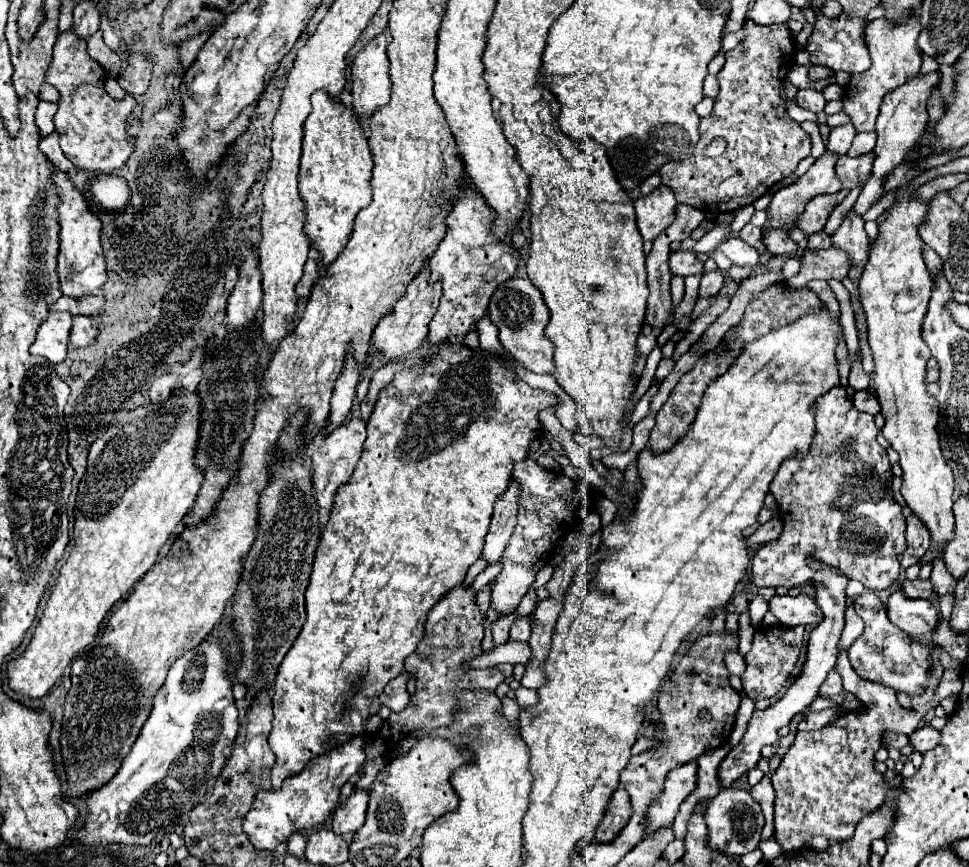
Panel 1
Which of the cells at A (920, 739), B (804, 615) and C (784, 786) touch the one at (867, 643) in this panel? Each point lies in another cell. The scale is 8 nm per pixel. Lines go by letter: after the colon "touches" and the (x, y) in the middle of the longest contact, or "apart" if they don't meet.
A: apart
B: apart
C: touches (867, 679)

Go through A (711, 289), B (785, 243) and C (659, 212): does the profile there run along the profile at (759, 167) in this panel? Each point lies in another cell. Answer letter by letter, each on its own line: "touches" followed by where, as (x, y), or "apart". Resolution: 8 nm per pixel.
A: apart
B: apart
C: touches (671, 192)

